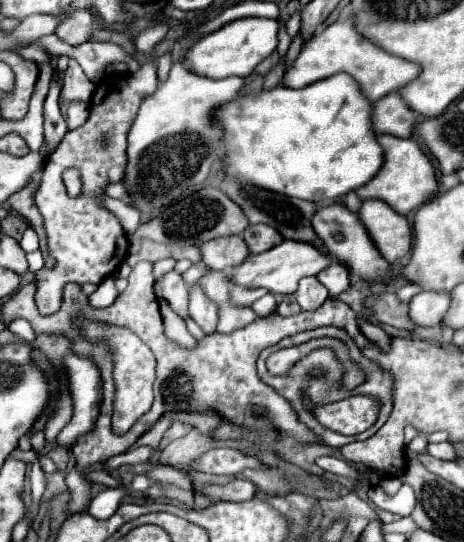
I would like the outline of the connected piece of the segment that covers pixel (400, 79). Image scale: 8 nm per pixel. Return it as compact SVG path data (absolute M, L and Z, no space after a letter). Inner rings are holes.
M347 17L343 21L331 23L329 27L325 27L321 33L315 33L305 45L303 51L299 53L299 57L293 61L293 65L287 69L285 77L283 77L283 85L291 87L291 89L299 89L305 87L309 83L315 83L319 79L327 79L335 73L349 73L361 87L361 93L375 103L377 99L381 99L387 93L397 91L399 87L407 85L409 81L413 81L419 73L419 65L411 63L411 61L403 61L399 57L389 55L387 51L383 51L381 47L369 43L367 39L363 39L353 25L353 19Z

